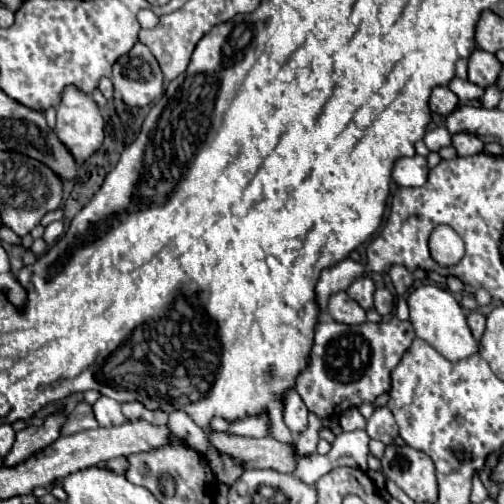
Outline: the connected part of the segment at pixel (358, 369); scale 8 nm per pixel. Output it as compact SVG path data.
M393 317L389 323L381 321L361 325L345 325L333 319L323 319L315 327L309 363L297 375L295 389L305 401L307 409L317 417L337 417L365 401L375 401L391 387L391 371L403 359L413 339L415 333L411 323L399 321L397 317Z

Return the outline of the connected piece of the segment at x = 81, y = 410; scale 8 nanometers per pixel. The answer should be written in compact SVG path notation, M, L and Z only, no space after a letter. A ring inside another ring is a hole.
M81 401L67 417L67 423L63 427L63 435L73 435L85 429L97 429L99 423L93 415L93 405L89 405L87 401Z

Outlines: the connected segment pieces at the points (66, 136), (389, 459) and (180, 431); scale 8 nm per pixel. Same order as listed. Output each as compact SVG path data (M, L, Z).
M73 85L65 87L61 103L57 107L55 133L61 139L61 143L65 143L69 147L69 151L73 153L77 163L83 163L85 159L89 159L103 145L103 117L101 117L97 103L81 89L77 89Z
M387 445L381 457L381 471L369 471L369 477L377 487L385 487L387 481L399 485L415 503L437 501L435 465L423 451L413 447Z
M173 411L169 415L169 427L187 447L193 447L199 453L205 453L205 447L207 447L205 431L201 427L197 427L193 423L193 419L189 419L189 415L185 415L185 411Z

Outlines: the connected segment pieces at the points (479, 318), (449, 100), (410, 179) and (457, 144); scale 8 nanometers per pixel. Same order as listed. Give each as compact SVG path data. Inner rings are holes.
M471 311L469 317L467 317L467 323L469 323L469 329L471 329L473 337L479 341L483 331L485 331L485 315L481 315L477 311Z
M435 87L431 91L431 97L429 97L429 107L433 113L439 113L439 115L449 115L455 107L459 105L459 99L457 95L449 89L449 87Z
M421 155L401 157L395 161L393 167L393 179L397 185L403 187L421 187L427 181L427 173L427 161Z
M457 133L451 139L453 139L453 147L457 149L459 155L475 155L475 153L483 151L483 143L475 135Z

